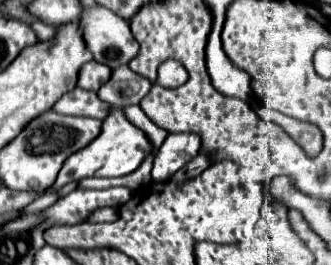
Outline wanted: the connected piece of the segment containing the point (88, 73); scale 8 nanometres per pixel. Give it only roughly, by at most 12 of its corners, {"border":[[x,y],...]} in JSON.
{"border":[[90,60],[80,68],[78,86],[98,90],[112,70]]}

